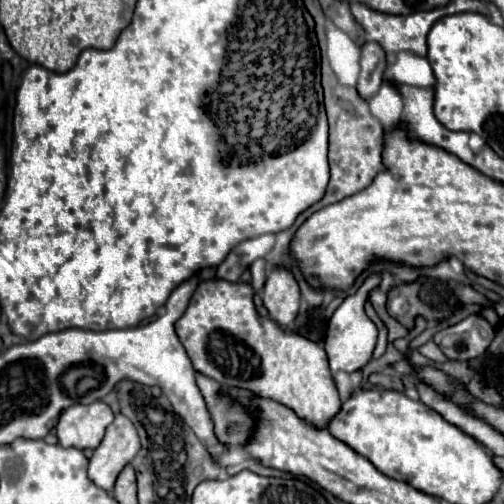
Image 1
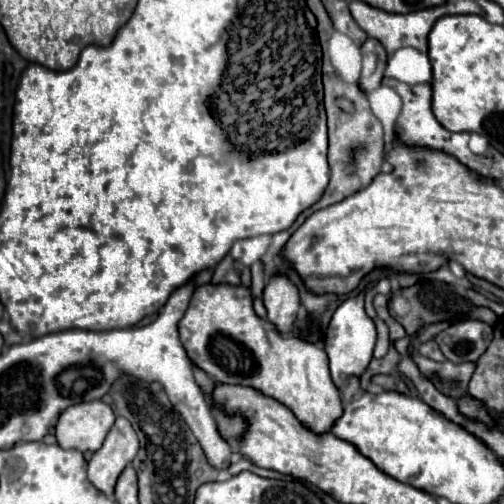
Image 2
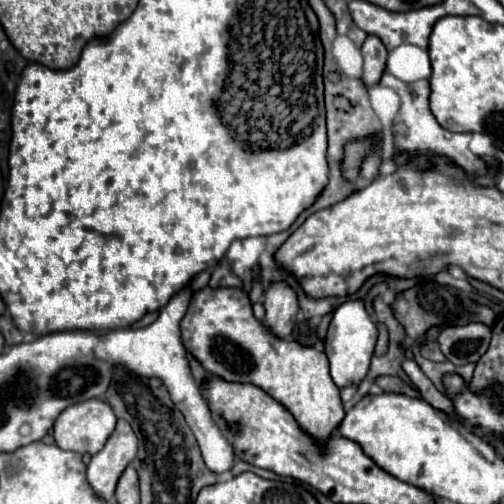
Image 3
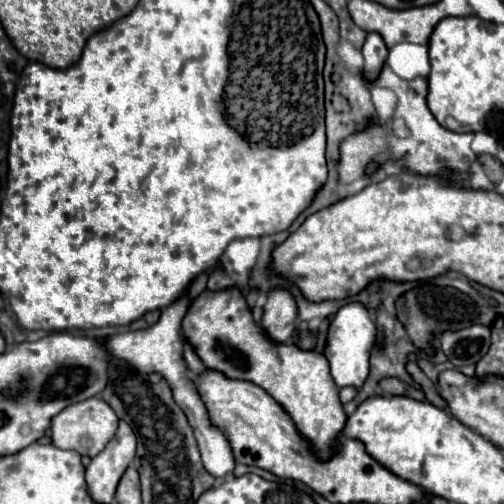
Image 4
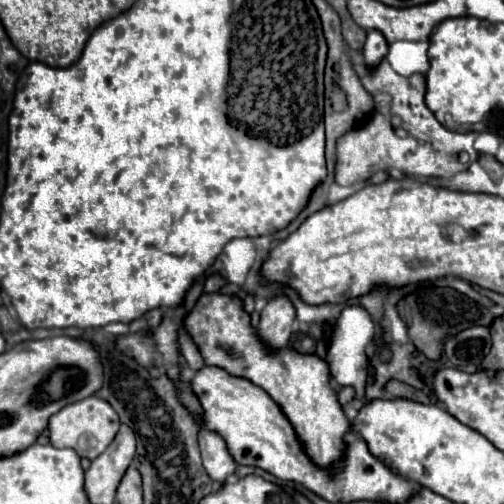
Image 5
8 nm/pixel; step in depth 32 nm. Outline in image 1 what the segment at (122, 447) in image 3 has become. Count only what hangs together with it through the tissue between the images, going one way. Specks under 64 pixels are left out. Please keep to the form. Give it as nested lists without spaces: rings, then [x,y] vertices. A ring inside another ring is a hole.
[[[116,414],[114,422],[106,430],[102,444],[94,450],[94,456],[90,458],[88,478],[98,488],[110,494],[114,490],[118,474],[126,464],[132,462],[138,450],[140,450],[140,440],[134,424],[126,416]]]

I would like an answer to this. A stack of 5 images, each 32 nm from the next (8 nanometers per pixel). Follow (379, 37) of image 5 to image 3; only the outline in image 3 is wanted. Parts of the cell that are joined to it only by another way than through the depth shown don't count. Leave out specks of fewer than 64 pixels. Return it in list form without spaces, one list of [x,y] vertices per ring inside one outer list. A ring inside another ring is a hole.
[[[368,36],[364,46],[362,46],[362,56],[364,56],[364,74],[362,74],[362,80],[368,88],[376,86],[384,68],[386,68],[386,56],[388,56],[388,50],[384,48],[382,40],[378,36]]]

